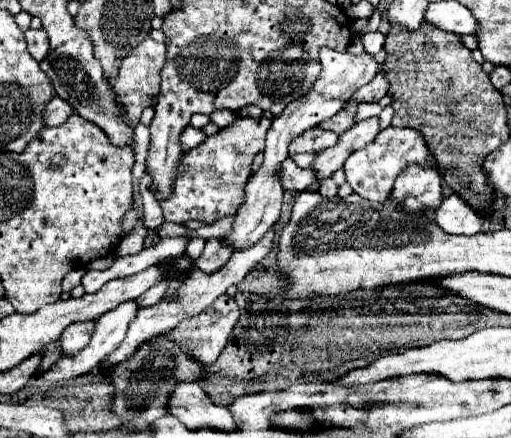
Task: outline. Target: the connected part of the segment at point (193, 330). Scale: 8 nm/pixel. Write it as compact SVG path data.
M224 294L222 298L218 298L210 308L206 308L204 312L200 312L200 316L192 316L188 320L182 320L174 330L172 330L172 340L178 342L192 358L200 360L200 364L210 366L212 362L216 362L216 358L220 356L220 352L224 350L232 328L238 320L238 306L234 302L234 298L230 298L228 294Z

